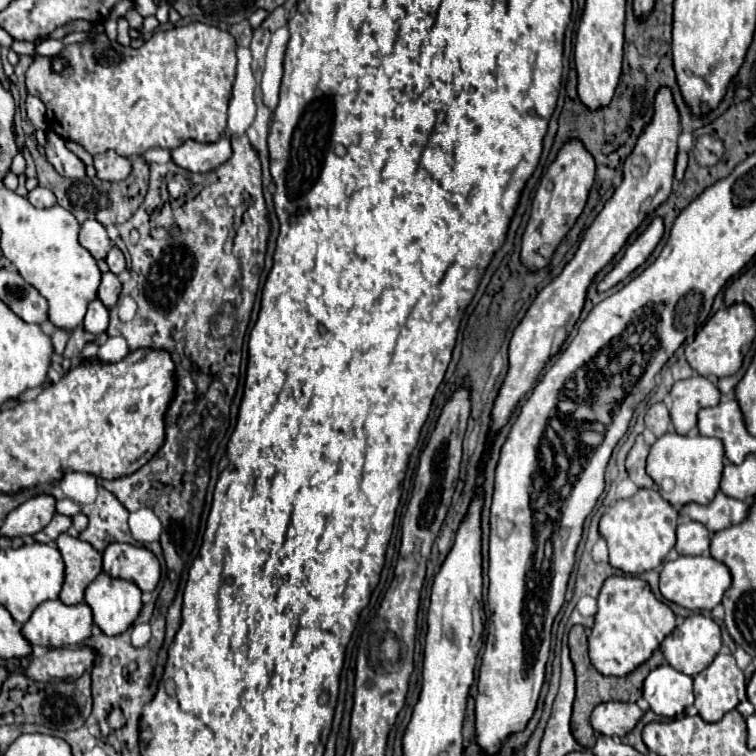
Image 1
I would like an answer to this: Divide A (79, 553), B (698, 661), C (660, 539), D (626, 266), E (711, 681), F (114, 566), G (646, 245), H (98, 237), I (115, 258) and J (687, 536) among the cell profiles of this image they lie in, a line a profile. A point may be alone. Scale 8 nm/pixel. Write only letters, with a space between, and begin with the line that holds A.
A
B
C
D G
E
F
H
I
J

